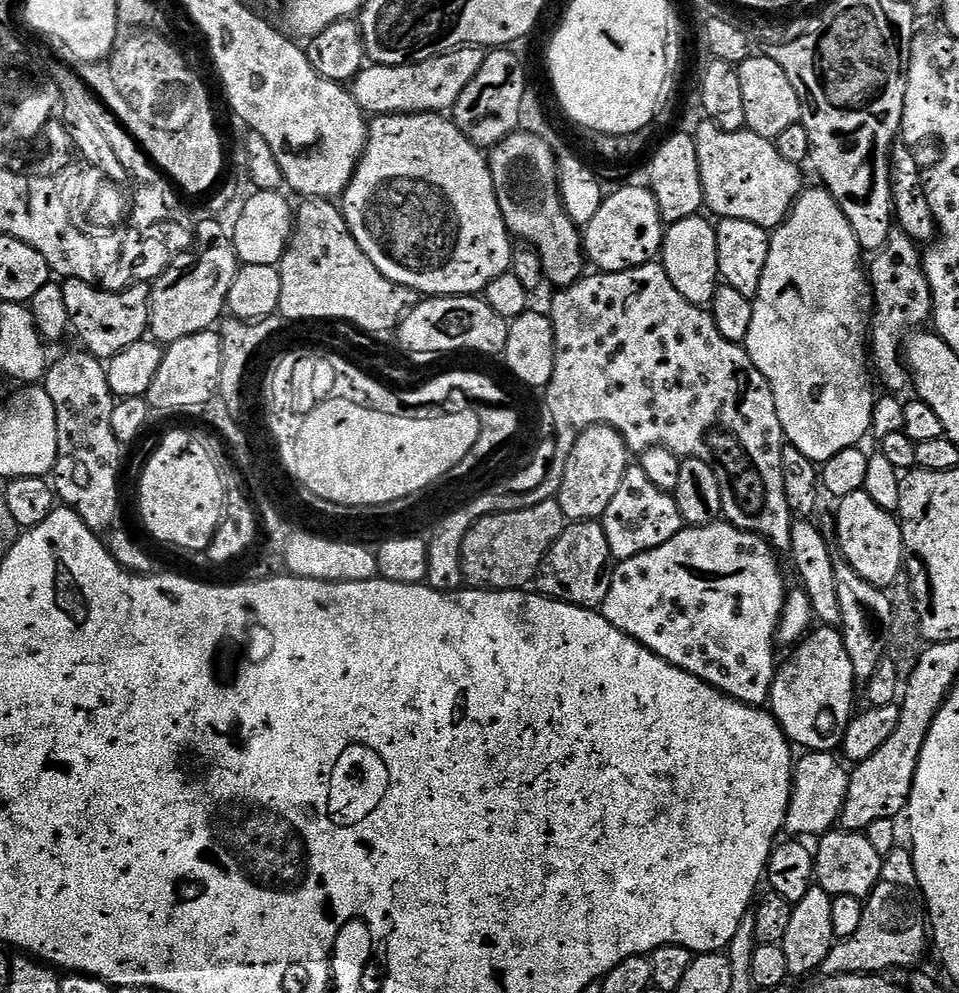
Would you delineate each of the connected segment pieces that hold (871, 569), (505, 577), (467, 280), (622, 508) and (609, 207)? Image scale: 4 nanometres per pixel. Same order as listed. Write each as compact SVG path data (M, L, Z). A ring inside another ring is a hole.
M858 491L842 498L835 505L836 508L836 540L840 543L840 552L849 565L851 571L861 576L867 584L872 584L877 590L884 590L887 584L892 584L902 576L902 561L905 559L904 543L897 517L893 513L879 508L870 498L870 494Z
M555 499L517 512L484 516L466 534L460 547L460 571L463 579L481 590L520 590L535 581L540 563L552 543L564 533L566 521Z
M420 112L417 116L378 116L367 125L364 151L352 171L352 180L342 193L342 217L349 235L352 236L365 260L391 284L401 284L424 298L433 296L476 296L483 293L494 278L505 275L511 269L514 255L510 233L498 219L489 197L486 195L486 156L475 144L456 129L451 119L434 112Z
M629 470L625 472L614 498L610 498L610 506L606 506L602 527L611 559L619 562L646 550L654 550L662 546L662 542L670 542L670 538L680 532L682 521L675 499L669 493L651 484L646 474Z
M647 187L620 188L601 199L598 206L598 214L590 218L590 222L582 228L582 252L587 263L592 264L593 269L600 272L621 272L627 268L637 268L643 264L651 264L659 257L660 247L664 244L666 225L660 219L660 211L656 206L656 200L652 197Z

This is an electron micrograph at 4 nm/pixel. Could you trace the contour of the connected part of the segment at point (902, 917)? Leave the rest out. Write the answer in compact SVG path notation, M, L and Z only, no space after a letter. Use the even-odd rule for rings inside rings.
M881 882L863 901L863 906L862 923L858 930L854 930L850 938L833 943L822 965L823 975L884 974L887 968L915 969L924 951L930 948L930 932L925 917L912 909L907 894L896 884Z

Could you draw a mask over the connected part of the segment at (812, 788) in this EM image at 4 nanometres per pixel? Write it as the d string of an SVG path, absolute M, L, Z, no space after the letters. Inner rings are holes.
M805 751L803 755L801 760L799 757L795 761L792 769L792 796L789 798L783 831L789 832L792 838L819 838L839 821L840 810L846 802L850 772L839 759L835 760L836 756L831 751Z

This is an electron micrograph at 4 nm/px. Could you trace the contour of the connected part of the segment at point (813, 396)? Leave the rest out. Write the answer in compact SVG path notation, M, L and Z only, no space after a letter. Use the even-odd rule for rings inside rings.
M815 187L800 192L783 224L771 233L766 266L752 300L750 330L743 347L751 367L772 393L784 440L797 448L806 461L823 462L842 450L857 447L860 439L869 435L874 395L868 385L870 368L866 363L870 284L865 269L864 272L860 269L862 249L832 195L823 187Z

